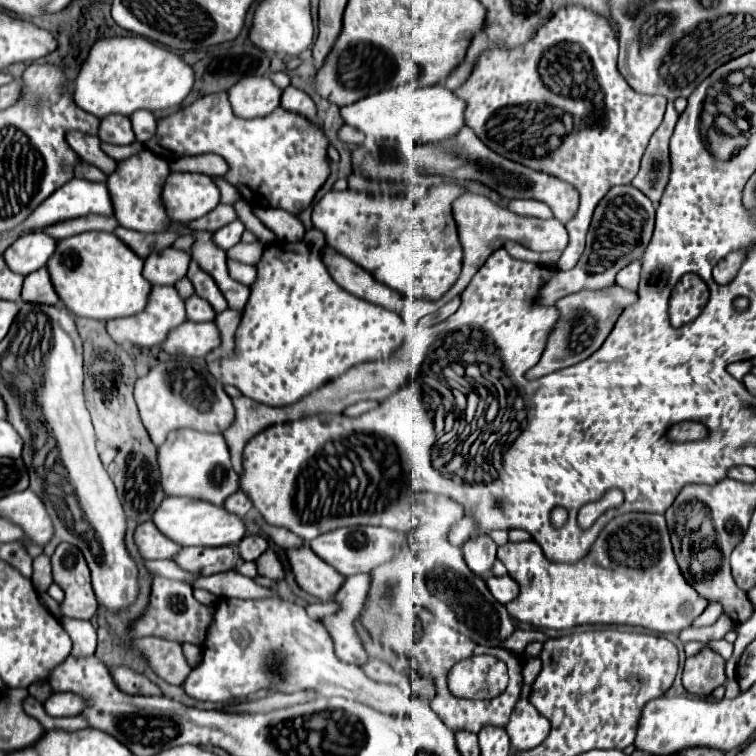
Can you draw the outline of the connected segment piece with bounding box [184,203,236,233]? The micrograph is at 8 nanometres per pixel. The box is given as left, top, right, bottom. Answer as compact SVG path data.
M220 203L220 205L218 205L214 211L210 211L206 217L196 219L196 221L190 221L190 223L184 223L184 227L192 229L192 231L210 231L210 233L214 233L216 229L228 225L228 223L234 221L234 219L236 219L234 207Z

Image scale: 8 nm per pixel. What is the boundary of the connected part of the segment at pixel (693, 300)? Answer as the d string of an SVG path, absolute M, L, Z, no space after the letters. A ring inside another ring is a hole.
M687 273L672 289L670 296L670 323L672 327L692 322L699 316L709 299L709 291L706 283L694 273Z

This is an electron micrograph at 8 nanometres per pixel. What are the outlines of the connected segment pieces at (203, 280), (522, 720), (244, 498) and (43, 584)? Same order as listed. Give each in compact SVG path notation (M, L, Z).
M196 261L190 263L188 279L194 283L196 293L198 293L202 299L206 299L206 301L212 305L212 309L214 309L216 313L222 313L222 311L228 307L228 303L226 303L224 295L220 293L218 285L214 283L214 279L212 279L210 275L206 275L206 273L196 265Z
M520 699L506 725L512 749L528 751L538 747L550 735L550 721L542 717L528 699Z
M238 489L234 495L230 495L226 499L224 507L230 509L230 513L238 513L240 517L244 517L252 509L252 501L250 501L250 497L242 489Z
M38 555L34 559L34 573L32 573L32 583L36 591L46 591L52 585L52 565L46 555Z

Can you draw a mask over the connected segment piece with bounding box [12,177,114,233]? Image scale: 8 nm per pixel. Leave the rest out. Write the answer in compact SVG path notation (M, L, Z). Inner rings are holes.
M74 177L74 181L68 181L66 185L62 185L62 189L58 189L56 193L52 193L46 201L42 201L42 205L38 205L38 209L34 209L30 213L28 219L24 219L16 229L12 229L12 233L28 233L28 231L36 231L36 229L44 229L68 219L76 219L76 217L86 217L86 215L106 215L112 217L114 215L114 207L112 207L112 199L110 199L110 191L106 181L88 181L88 179L78 179Z

